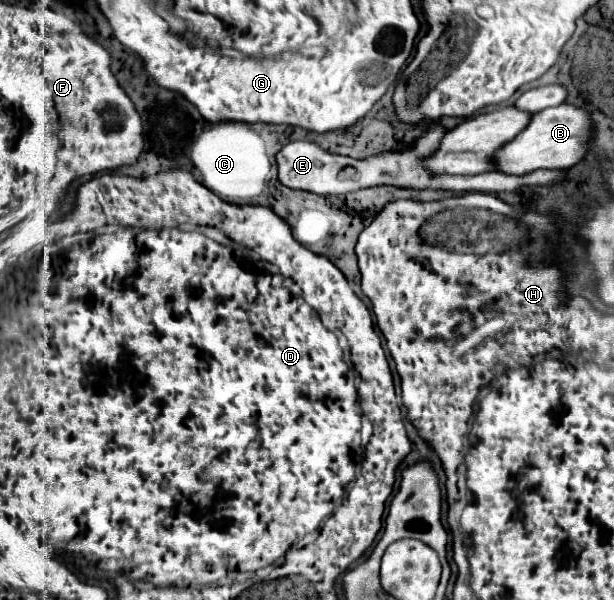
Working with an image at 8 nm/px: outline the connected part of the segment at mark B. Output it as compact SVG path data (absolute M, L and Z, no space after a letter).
M561 104L561 106L547 108L531 116L527 128L523 128L519 138L495 150L495 156L491 156L491 160L497 172L509 174L509 176L525 176L541 168L543 170L567 170L585 156L591 136L593 136L593 122L589 114L571 104Z

